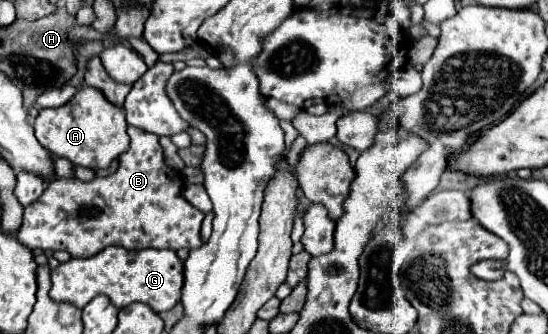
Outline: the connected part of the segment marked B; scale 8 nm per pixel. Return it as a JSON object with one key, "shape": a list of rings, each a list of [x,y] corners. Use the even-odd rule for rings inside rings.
{"shape":[[[128,126],[130,148],[118,160],[118,170],[104,178],[94,178],[90,182],[82,182],[78,178],[56,178],[48,184],[42,196],[30,204],[24,212],[24,224],[20,228],[18,240],[26,248],[42,248],[42,250],[66,250],[72,258],[88,258],[106,246],[122,246],[126,250],[142,250],[142,248],[188,248],[194,250],[202,246],[200,226],[204,214],[196,210],[184,198],[184,178],[182,172],[172,170],[164,162],[164,152],[158,142],[158,136],[150,132],[142,132],[134,126]]]}

